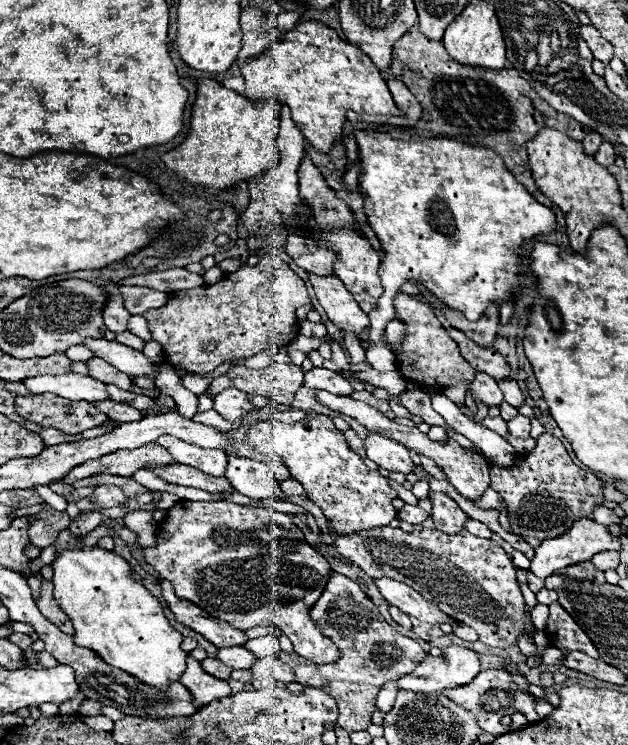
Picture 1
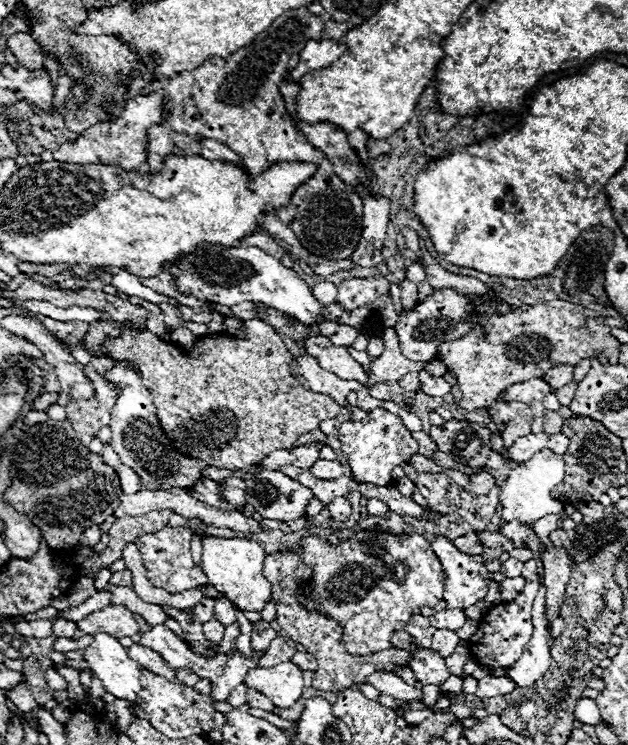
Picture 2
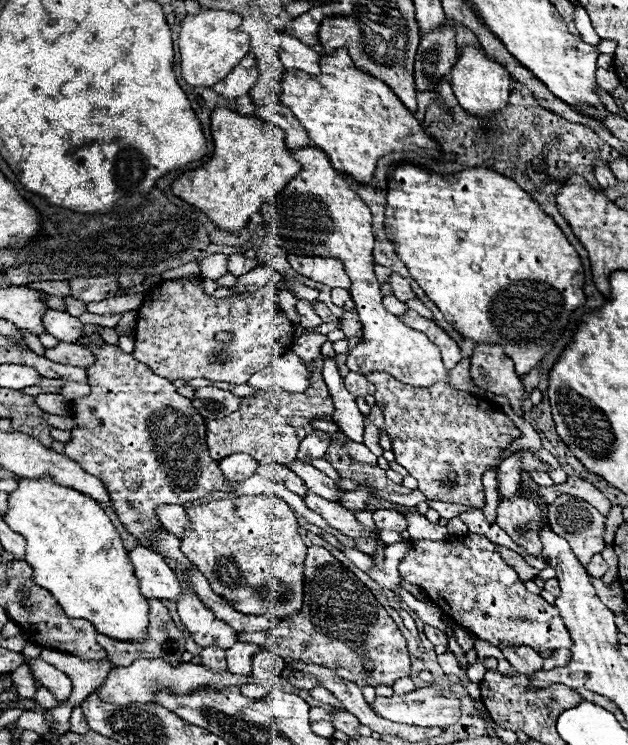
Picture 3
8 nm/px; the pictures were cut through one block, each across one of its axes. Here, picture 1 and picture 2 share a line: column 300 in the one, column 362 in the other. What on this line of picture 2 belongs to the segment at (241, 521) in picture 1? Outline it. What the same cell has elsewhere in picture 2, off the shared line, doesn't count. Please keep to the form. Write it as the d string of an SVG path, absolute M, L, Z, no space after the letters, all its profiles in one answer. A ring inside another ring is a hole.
M364 530L364 532L352 534L348 540L342 540L340 546L336 546L336 548L332 548L326 540L320 540L320 538L316 538L316 536L310 536L310 538L304 538L304 546L302 546L302 548L298 548L298 544L294 544L294 546L290 548L290 552L296 552L308 566L314 568L312 584L310 584L304 592L300 592L300 602L302 602L308 610L310 610L310 608L316 608L316 610L320 610L320 612L324 612L324 614L328 614L328 616L332 616L332 618L336 618L336 620L340 620L340 622L344 624L344 642L346 642L348 654L352 654L352 656L368 656L368 654L374 654L374 652L392 648L392 644L390 644L392 632L404 630L404 628L408 626L412 614L416 614L422 606L432 606L432 608L434 608L434 606L442 600L442 594L444 594L444 592L442 592L442 590L444 590L444 586L442 586L442 566L440 566L436 554L432 552L430 544L428 544L422 536L418 536L418 534L392 536L392 534L378 534L378 532L366 532L366 530Z

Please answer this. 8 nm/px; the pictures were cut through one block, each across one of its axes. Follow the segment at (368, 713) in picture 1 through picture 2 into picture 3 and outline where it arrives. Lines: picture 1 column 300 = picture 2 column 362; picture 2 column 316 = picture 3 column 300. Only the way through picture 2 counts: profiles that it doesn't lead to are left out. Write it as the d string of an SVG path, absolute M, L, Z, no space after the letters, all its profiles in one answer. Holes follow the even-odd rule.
M308 546L304 570L304 608L268 630L268 640L262 644L264 652L278 654L286 668L292 670L288 682L300 690L320 686L314 676L298 670L290 660L332 668L340 678L350 680L360 688L376 688L382 684L392 686L398 678L408 676L410 654L406 648L406 638L374 594L326 548Z

